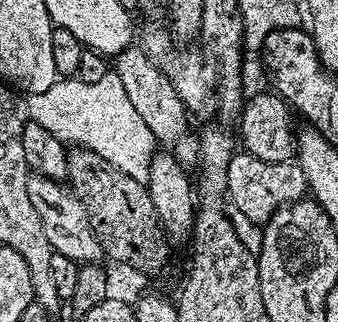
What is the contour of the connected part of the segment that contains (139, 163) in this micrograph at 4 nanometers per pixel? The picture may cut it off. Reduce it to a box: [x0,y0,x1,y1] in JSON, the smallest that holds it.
[26,71,152,182]

